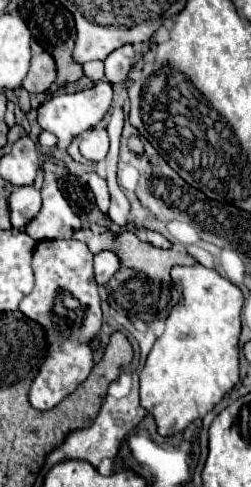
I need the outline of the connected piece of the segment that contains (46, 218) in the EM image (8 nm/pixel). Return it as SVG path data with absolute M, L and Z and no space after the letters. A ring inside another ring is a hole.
M54 161L44 163L44 187L42 187L42 209L36 219L24 229L32 239L70 239L74 231L92 229L94 225L84 223L62 197L56 181L50 179L50 173L58 173L60 167Z

